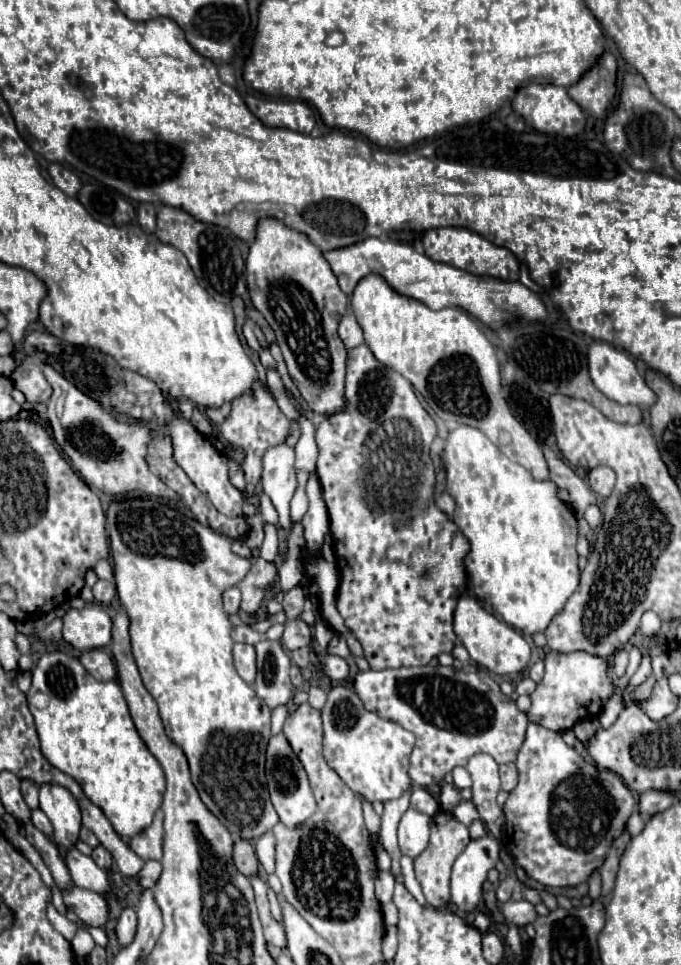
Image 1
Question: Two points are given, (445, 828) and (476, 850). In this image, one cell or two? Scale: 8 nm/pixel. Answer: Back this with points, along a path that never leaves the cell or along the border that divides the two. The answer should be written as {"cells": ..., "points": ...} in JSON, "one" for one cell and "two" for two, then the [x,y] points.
{"cells":"two","points":[[451,905],[450,878],[452,868],[457,857],[461,855],[465,847],[472,840]]}

